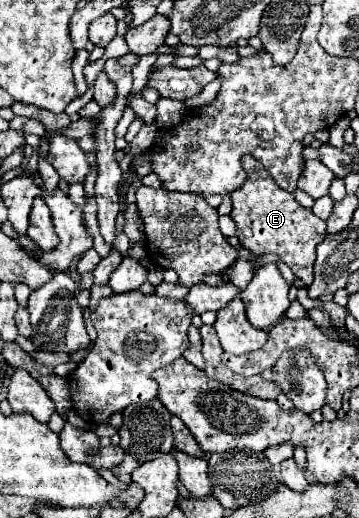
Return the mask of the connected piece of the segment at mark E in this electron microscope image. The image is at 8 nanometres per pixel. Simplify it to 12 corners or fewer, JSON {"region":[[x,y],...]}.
{"region":[[250,154],[232,192],[240,246],[314,280],[326,222]]}

